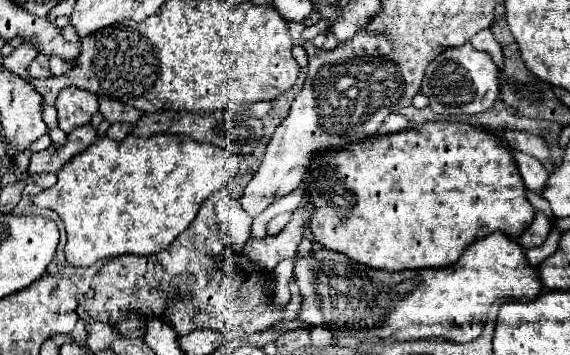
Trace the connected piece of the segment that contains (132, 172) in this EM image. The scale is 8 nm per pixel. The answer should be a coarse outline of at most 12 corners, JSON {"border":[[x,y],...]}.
{"border":[[98,138],[32,198],[70,266],[156,254],[240,156]]}

